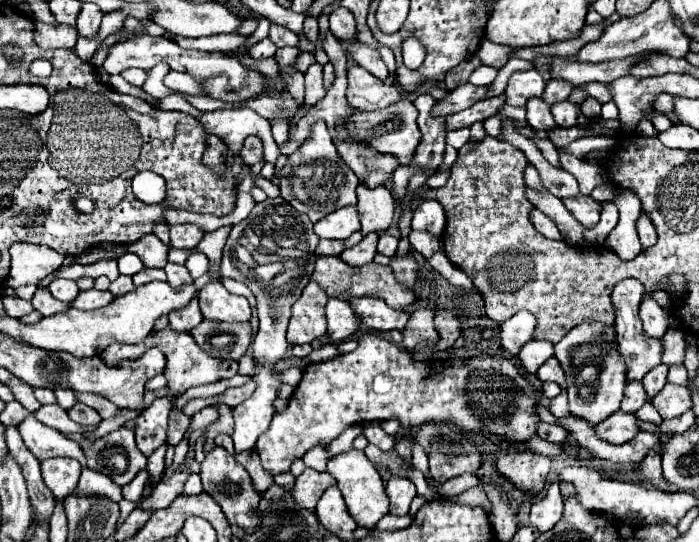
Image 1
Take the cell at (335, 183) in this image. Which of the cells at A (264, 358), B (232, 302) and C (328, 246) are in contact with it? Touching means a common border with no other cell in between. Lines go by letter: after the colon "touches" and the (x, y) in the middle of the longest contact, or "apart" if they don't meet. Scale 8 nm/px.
A: touches (296, 209)
B: apart
C: apart

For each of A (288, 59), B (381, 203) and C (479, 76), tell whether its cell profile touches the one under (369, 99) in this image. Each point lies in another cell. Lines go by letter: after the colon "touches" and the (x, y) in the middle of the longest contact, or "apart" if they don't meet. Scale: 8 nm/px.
A: apart
B: apart
C: apart

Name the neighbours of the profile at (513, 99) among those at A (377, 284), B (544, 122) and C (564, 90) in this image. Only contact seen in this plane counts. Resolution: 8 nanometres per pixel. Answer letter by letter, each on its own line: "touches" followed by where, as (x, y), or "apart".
A: apart
B: touches (531, 98)
C: touches (544, 89)

